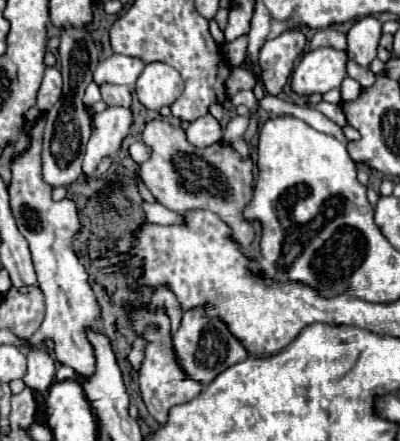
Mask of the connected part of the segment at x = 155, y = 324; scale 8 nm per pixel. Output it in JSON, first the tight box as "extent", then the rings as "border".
{"extent":[128,306,204,424],"border":[[[148,306],[146,308],[131,309],[128,312],[128,318],[130,318],[130,324],[132,324],[134,334],[146,340],[144,360],[142,360],[140,372],[138,372],[140,374],[138,376],[138,380],[140,380],[140,392],[142,392],[144,404],[146,404],[148,412],[160,424],[166,424],[170,408],[194,400],[202,392],[204,386],[202,386],[202,382],[188,378],[186,372],[184,372],[184,368],[180,366],[180,362],[176,358],[176,352],[174,352],[174,344],[172,344],[170,318],[168,318],[168,314],[166,314],[164,308],[160,308],[156,312],[150,310]]]}

